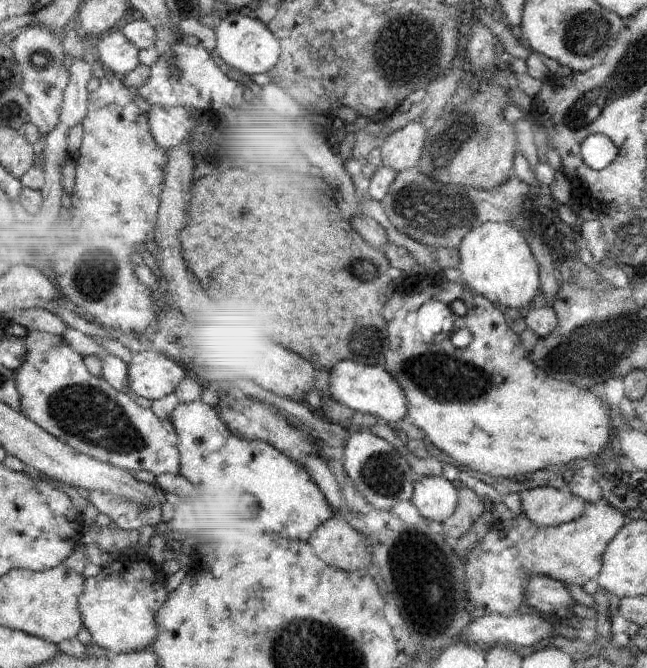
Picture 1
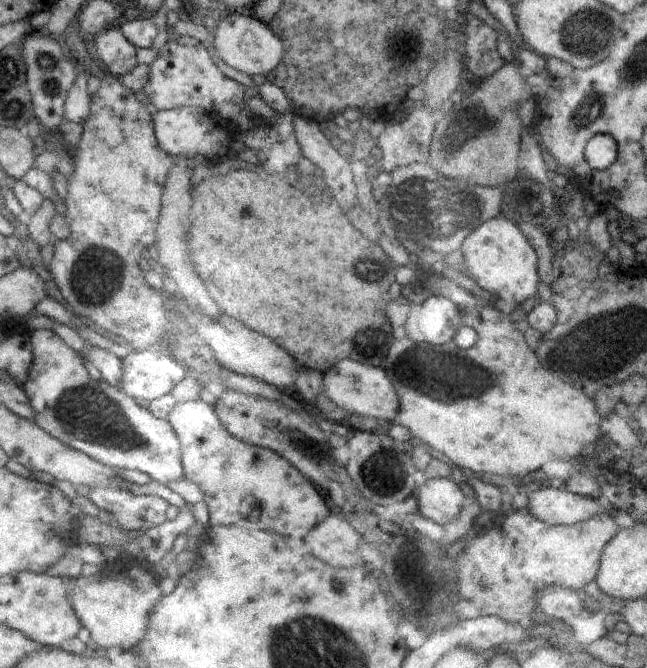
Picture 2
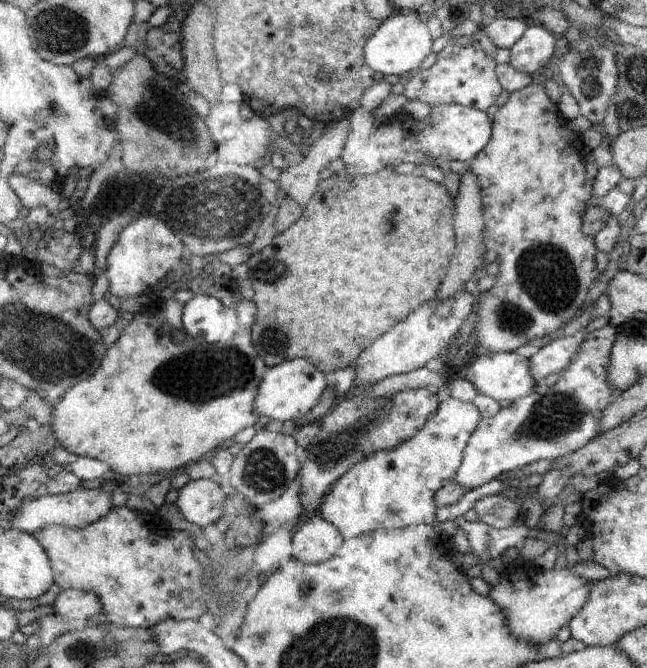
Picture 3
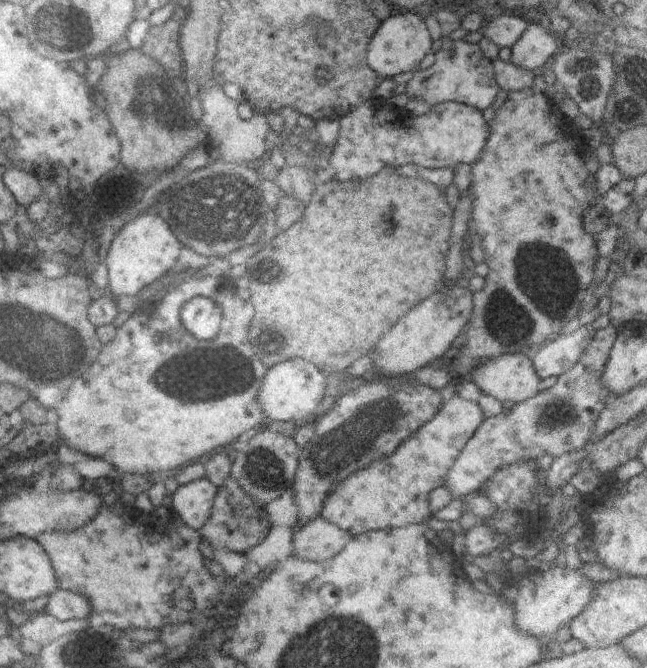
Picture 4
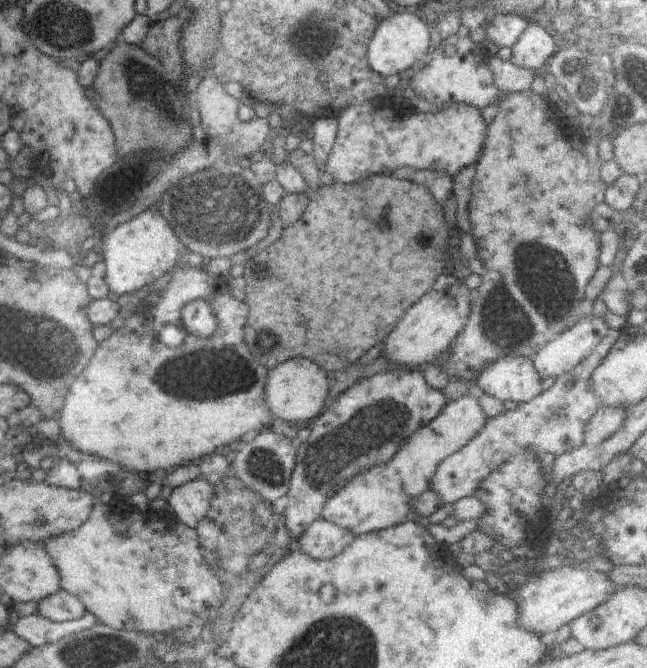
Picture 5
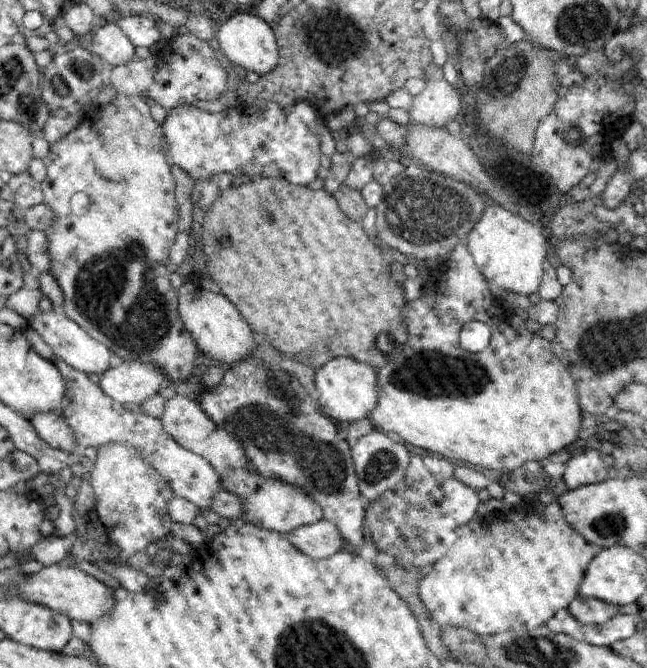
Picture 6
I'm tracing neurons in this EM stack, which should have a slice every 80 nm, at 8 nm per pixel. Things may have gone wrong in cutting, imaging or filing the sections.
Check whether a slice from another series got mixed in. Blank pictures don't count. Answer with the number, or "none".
none

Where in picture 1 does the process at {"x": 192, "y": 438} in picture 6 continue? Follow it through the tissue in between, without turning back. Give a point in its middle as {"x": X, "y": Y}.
{"x": 248, "y": 485}

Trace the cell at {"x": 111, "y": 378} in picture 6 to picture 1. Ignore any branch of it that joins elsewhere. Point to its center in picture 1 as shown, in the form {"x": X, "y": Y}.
{"x": 149, "y": 375}

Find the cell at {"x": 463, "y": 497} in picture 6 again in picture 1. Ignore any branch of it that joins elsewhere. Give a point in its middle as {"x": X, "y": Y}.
{"x": 435, "y": 498}

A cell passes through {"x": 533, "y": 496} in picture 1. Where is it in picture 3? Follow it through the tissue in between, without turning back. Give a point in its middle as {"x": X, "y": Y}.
{"x": 85, "y": 507}

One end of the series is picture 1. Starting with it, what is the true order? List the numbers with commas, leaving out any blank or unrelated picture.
1, 2, 3, 4, 5, 6

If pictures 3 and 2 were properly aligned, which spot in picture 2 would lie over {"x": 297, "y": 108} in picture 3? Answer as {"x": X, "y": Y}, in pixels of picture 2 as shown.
{"x": 349, "y": 108}

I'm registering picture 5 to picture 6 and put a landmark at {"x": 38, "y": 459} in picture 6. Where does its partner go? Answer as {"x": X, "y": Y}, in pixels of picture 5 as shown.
{"x": 608, "y": 459}

